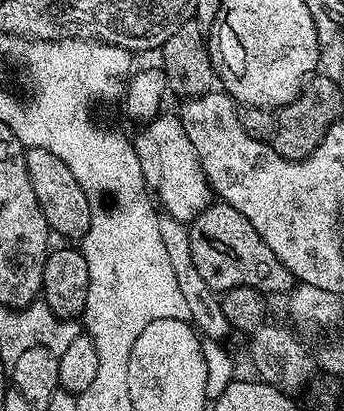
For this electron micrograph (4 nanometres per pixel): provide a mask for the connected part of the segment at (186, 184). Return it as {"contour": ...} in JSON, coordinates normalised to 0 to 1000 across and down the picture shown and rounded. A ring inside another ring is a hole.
{"contour":[[[483,270],[465,273],[448,290],[424,297],[427,316],[387,333],[392,372],[404,380],[416,436],[430,462],[462,460],[462,479],[474,499],[535,543],[578,526],[608,496],[608,453],[578,387],[549,348],[549,328],[538,328],[529,282]]]}

